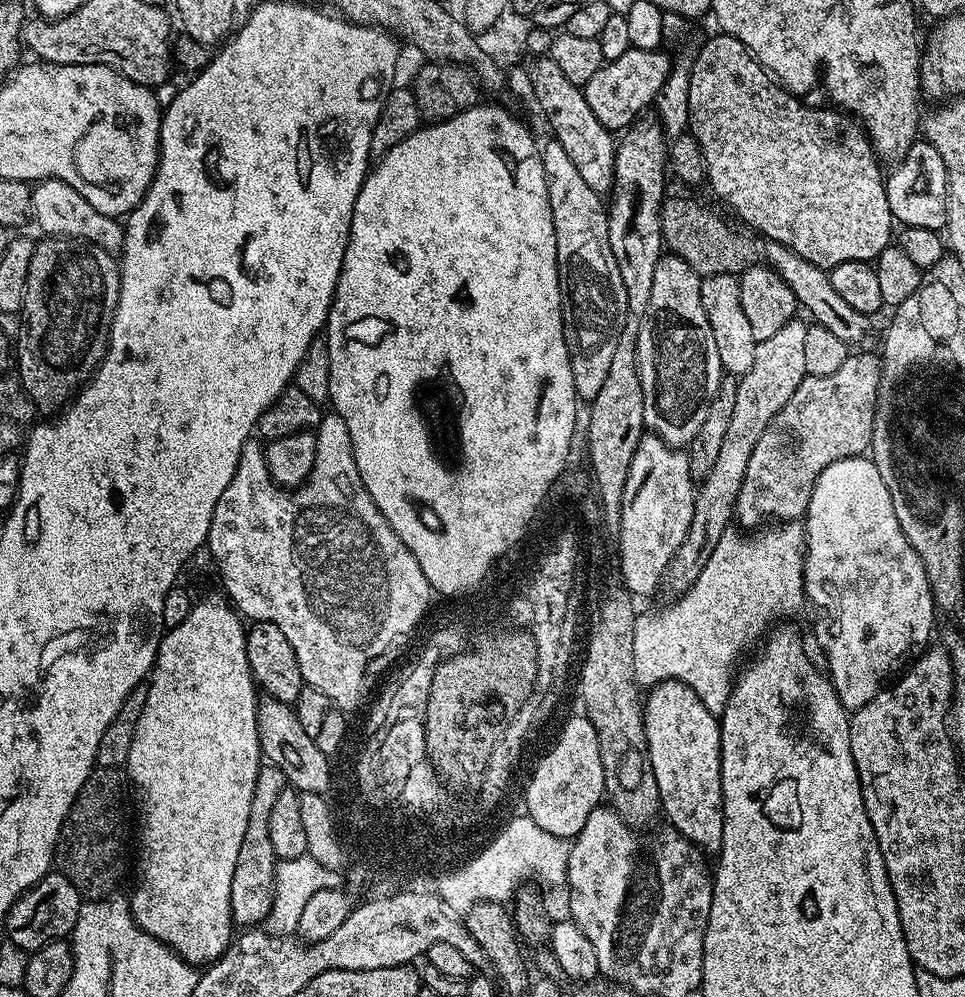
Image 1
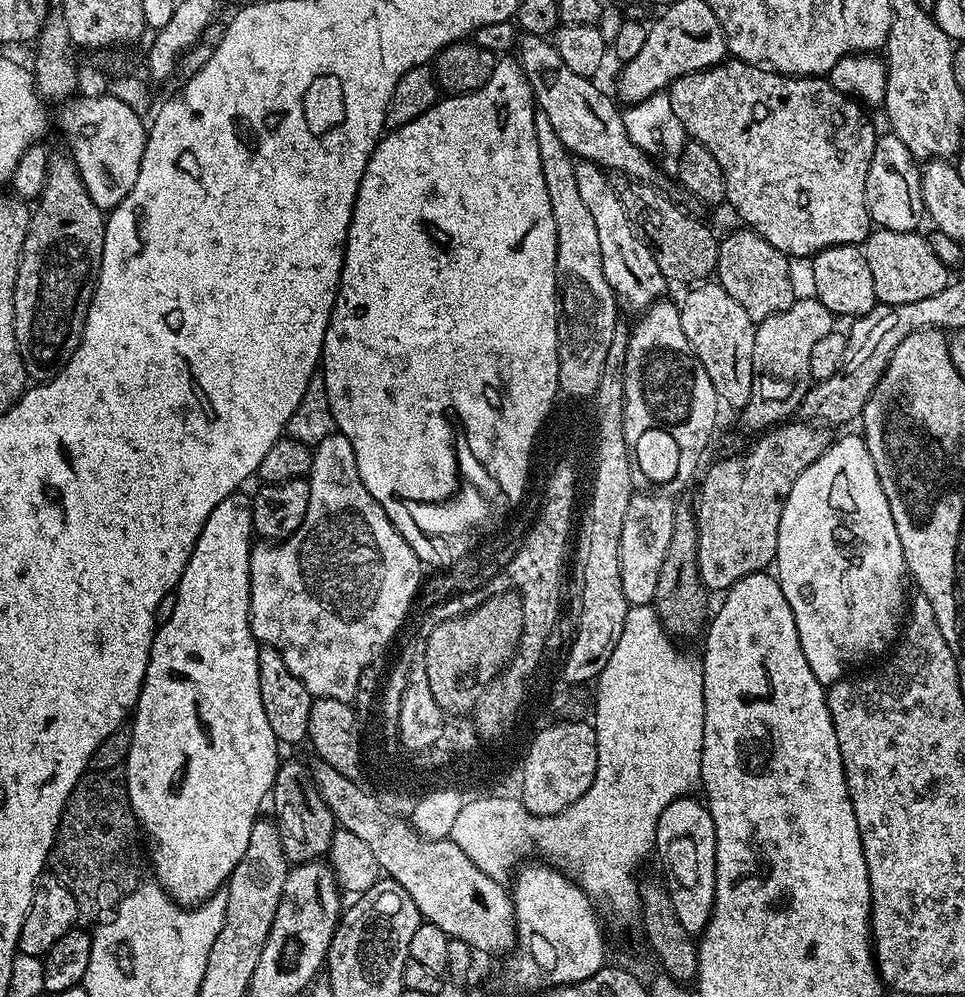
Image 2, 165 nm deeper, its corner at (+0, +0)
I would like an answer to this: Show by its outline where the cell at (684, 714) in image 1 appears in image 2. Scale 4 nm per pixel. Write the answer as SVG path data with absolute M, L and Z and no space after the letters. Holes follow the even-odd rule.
M681 798L670 802L658 818L655 851L664 863L663 883L670 894L674 914L682 922L682 930L703 933L712 916L716 897L716 831L707 807L699 799Z

